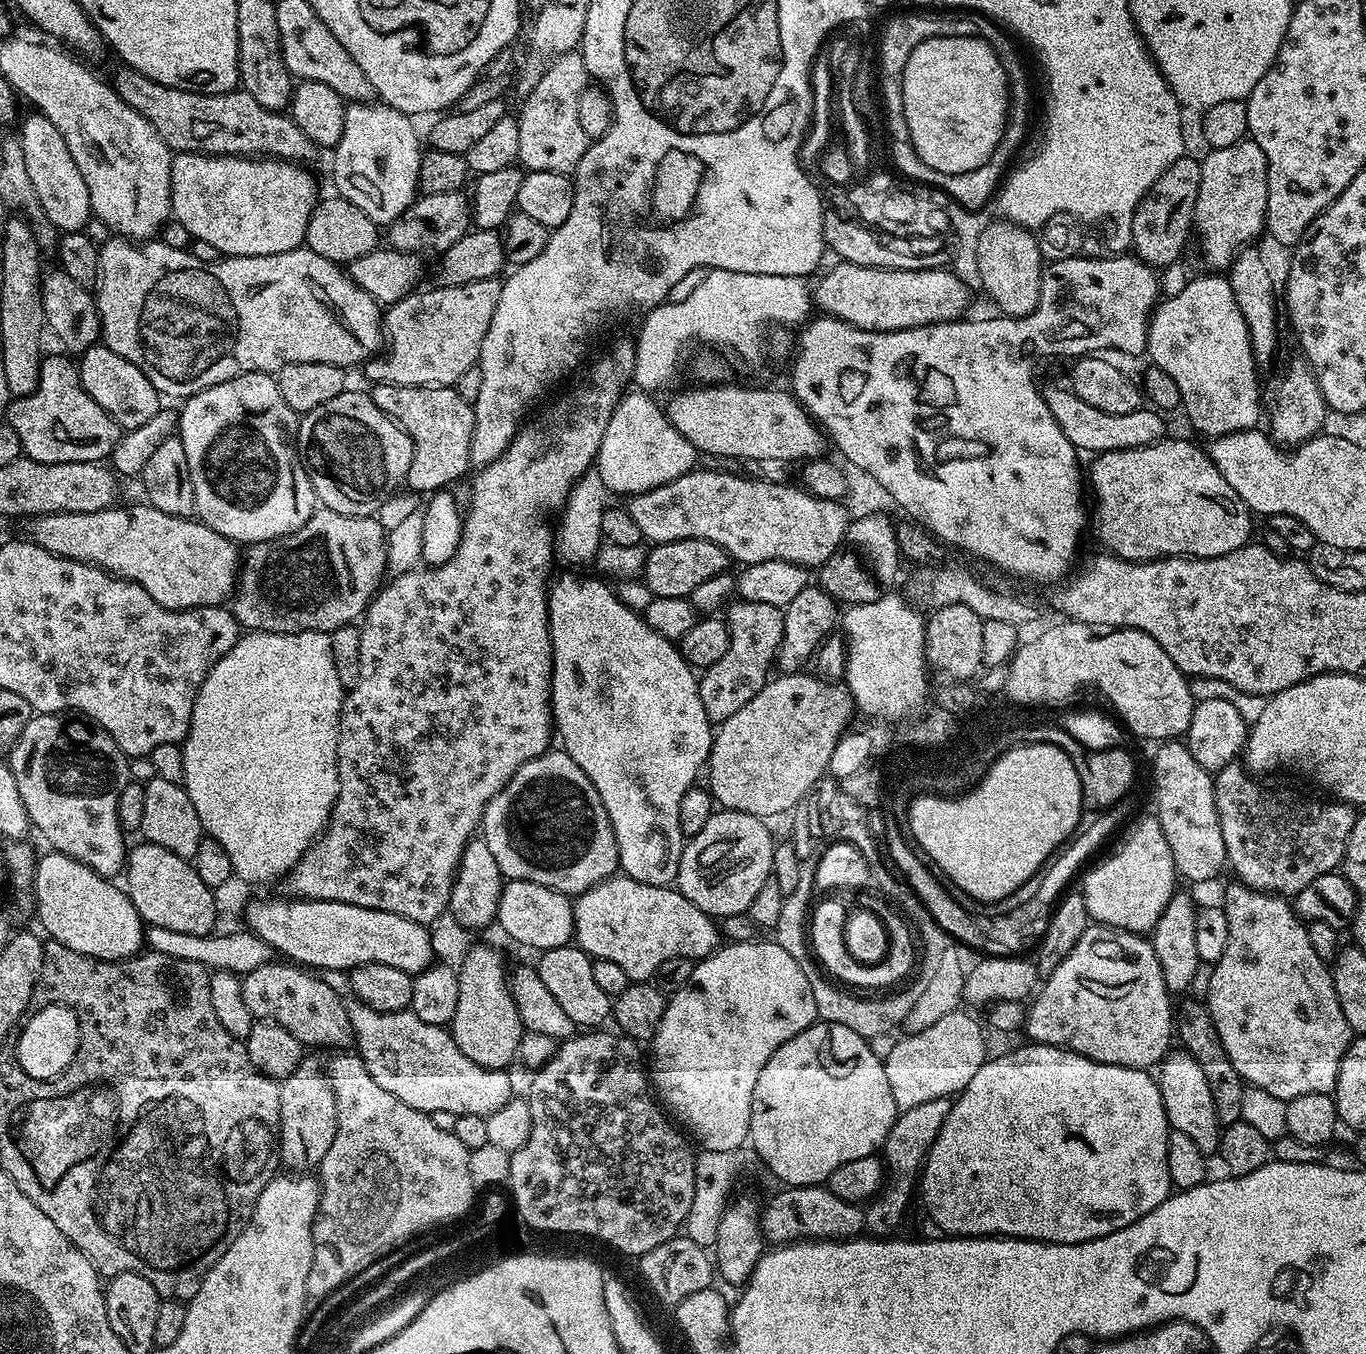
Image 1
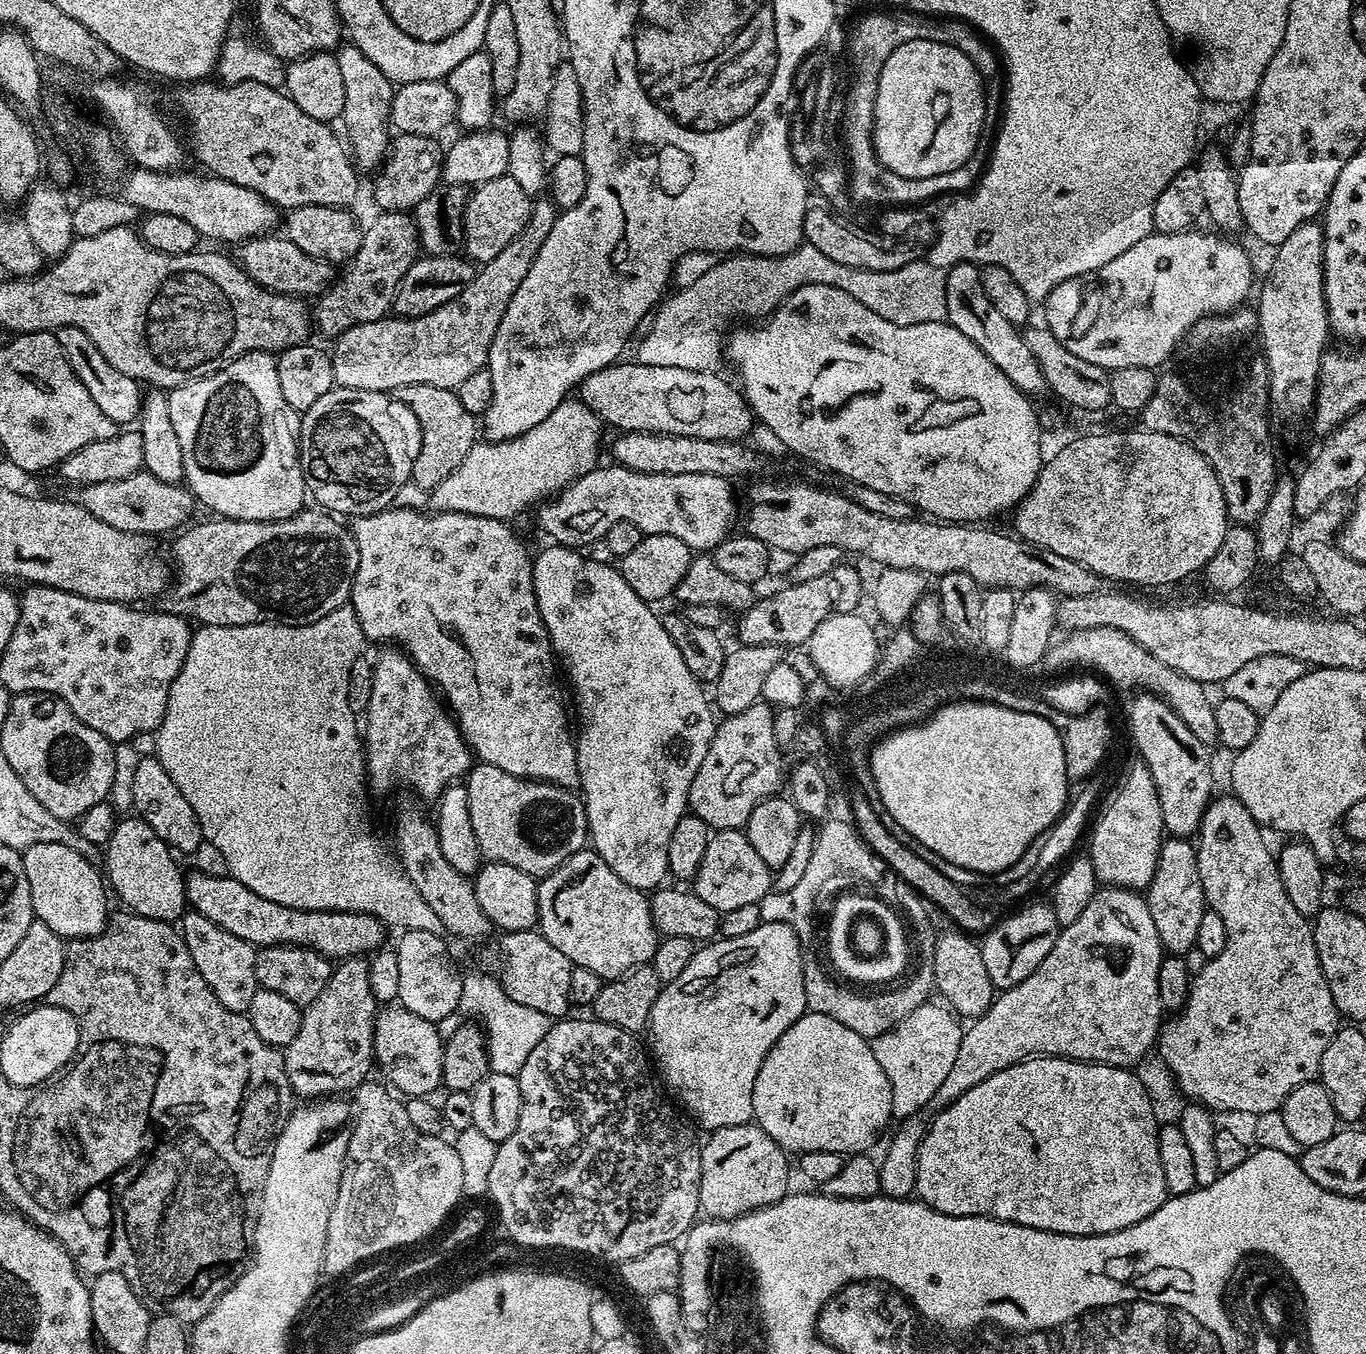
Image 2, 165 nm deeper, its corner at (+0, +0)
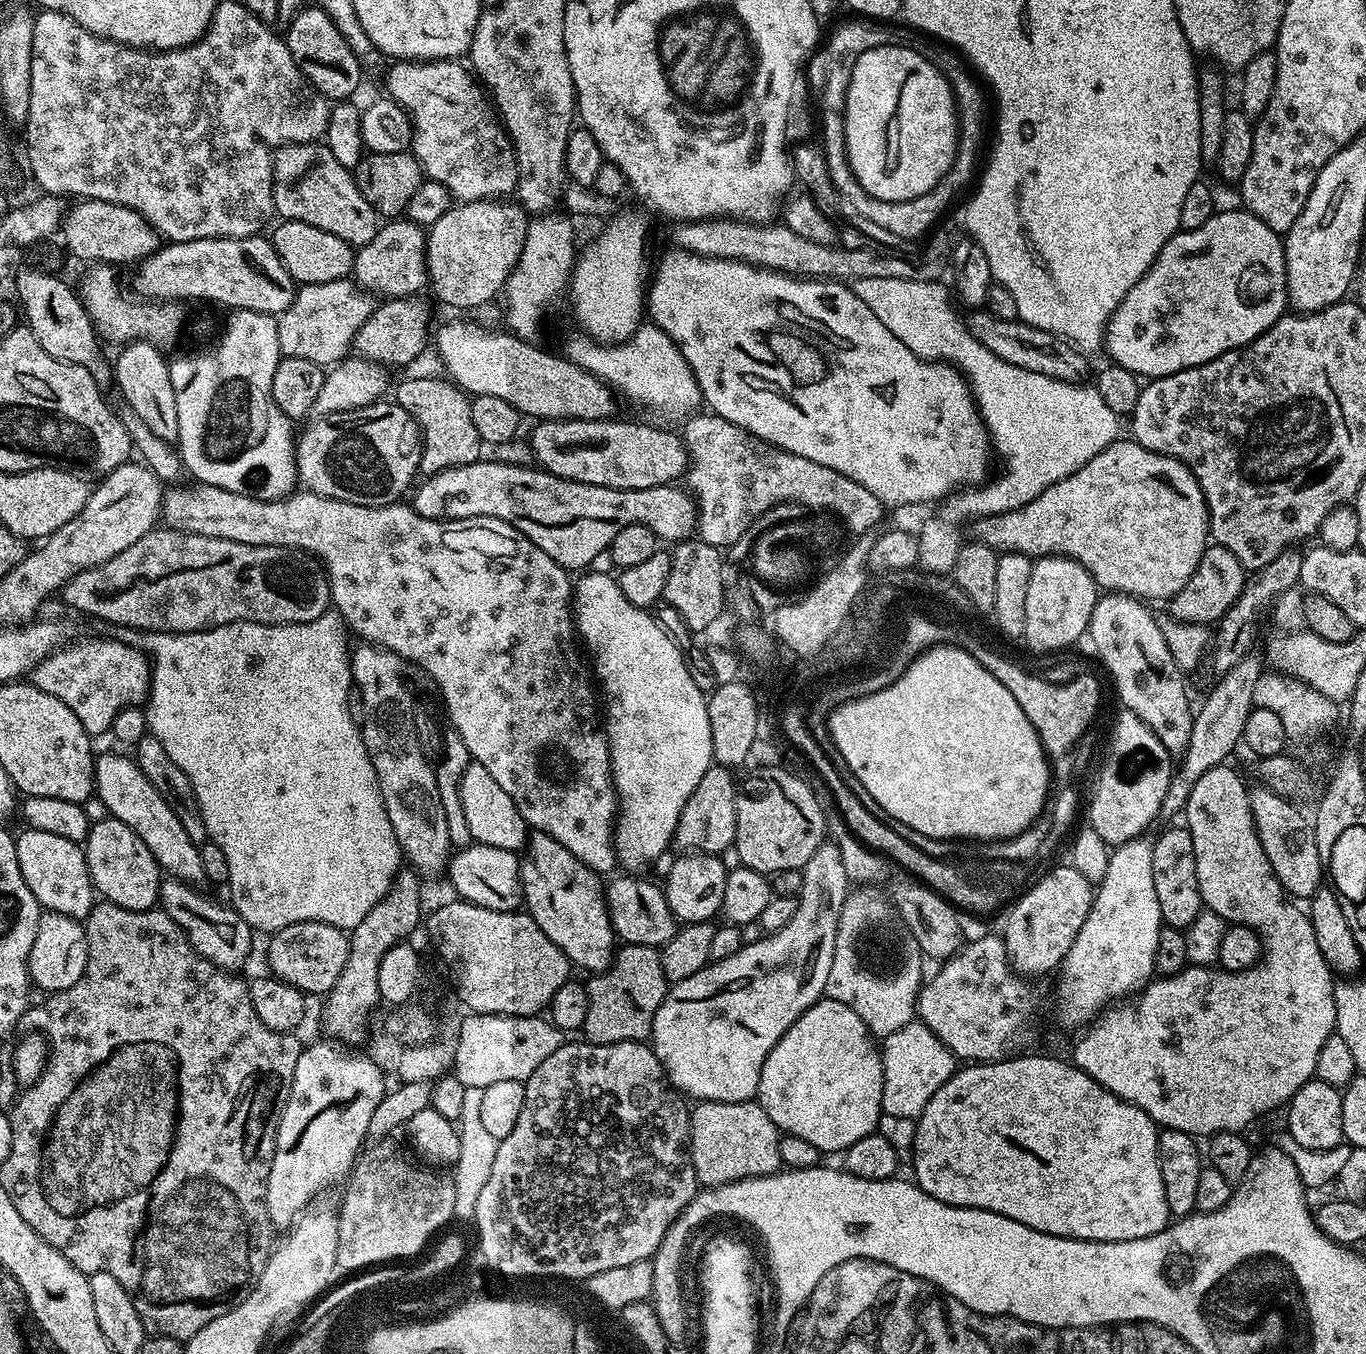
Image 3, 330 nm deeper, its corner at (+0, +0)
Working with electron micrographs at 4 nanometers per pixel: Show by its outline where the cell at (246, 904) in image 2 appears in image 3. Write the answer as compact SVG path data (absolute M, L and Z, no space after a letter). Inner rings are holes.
M100 753L94 760L95 778L93 789L95 795L104 802L109 815L124 825L130 826L145 842L146 848L154 855L161 871L167 872L173 879L194 884L204 880L201 868L201 854L196 845L182 827L182 822L174 814L169 803L162 798L150 780L142 774L133 757L120 754Z

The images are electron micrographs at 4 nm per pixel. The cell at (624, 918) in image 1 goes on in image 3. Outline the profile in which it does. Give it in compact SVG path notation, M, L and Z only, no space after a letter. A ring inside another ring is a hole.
M537 831L529 835L520 856L520 885L524 887L526 911L538 922L546 938L566 954L569 965L576 967L577 964L588 974L604 971L614 955L614 933L600 880L597 873L578 862L578 858L574 858L566 846L554 842L554 838Z

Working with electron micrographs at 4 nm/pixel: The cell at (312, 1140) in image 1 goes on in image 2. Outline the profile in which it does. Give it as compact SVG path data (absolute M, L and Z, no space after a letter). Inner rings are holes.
M350 956L333 967L322 994L303 1009L294 1042L283 1049L286 1078L300 1098L336 1098L369 1079L378 1001L370 990L368 960Z

